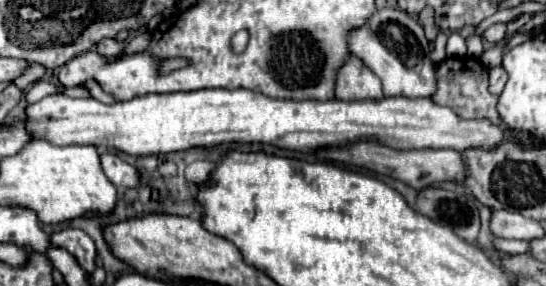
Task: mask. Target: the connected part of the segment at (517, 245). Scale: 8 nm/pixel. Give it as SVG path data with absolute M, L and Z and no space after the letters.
M493 238L493 246L497 250L509 252L509 254L525 254L529 252L529 244L525 240L503 240L503 238Z

